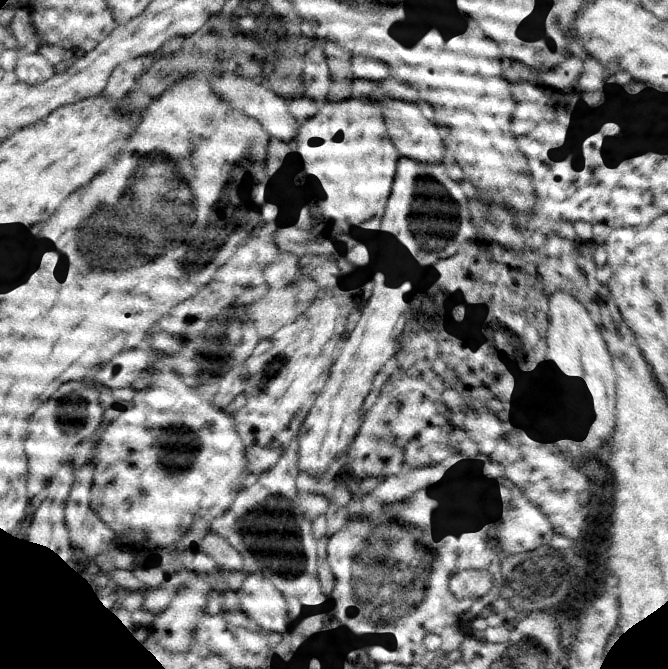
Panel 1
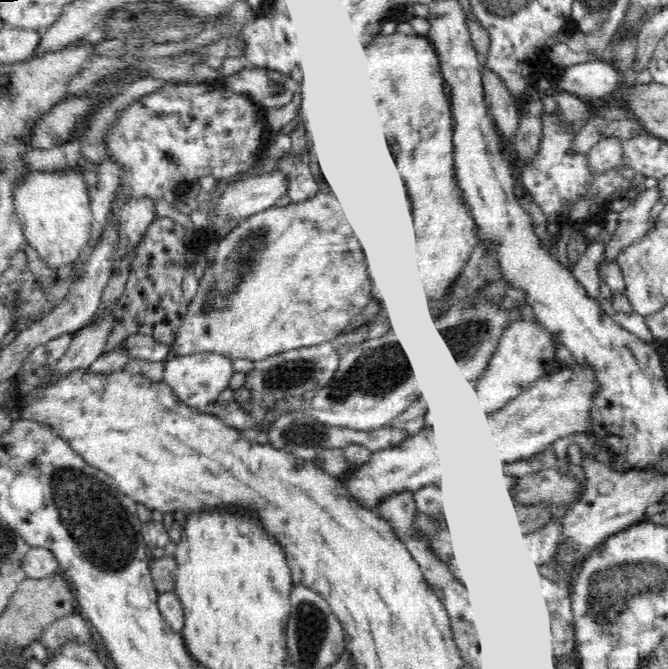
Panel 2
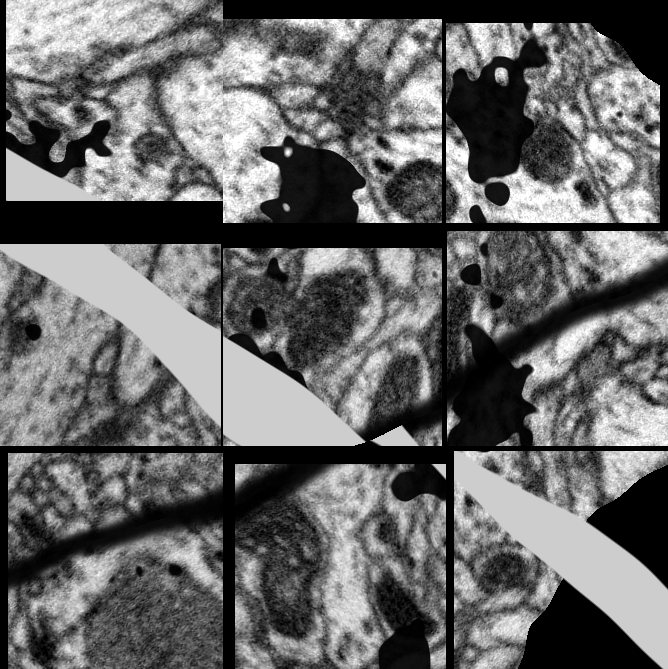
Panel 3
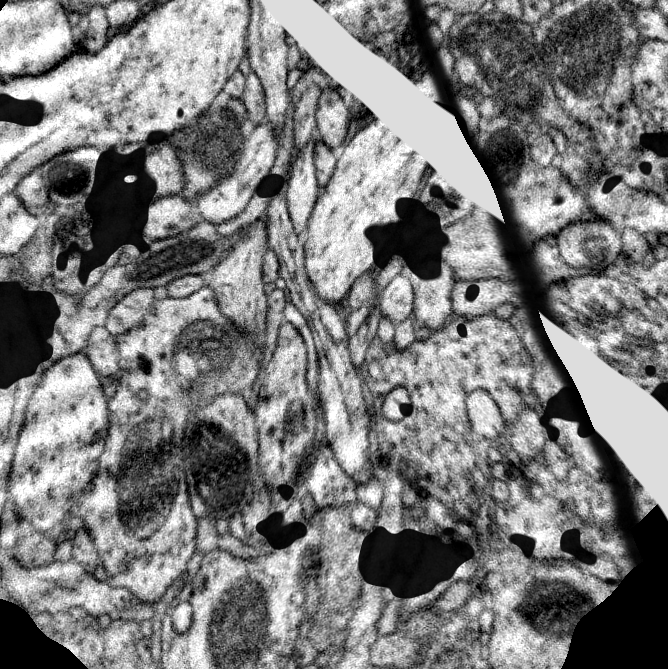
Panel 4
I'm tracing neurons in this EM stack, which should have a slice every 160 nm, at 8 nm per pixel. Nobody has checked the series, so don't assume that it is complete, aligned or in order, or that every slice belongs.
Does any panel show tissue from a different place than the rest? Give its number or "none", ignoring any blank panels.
4

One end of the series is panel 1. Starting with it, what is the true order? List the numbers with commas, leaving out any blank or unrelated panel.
1, 3, 2

